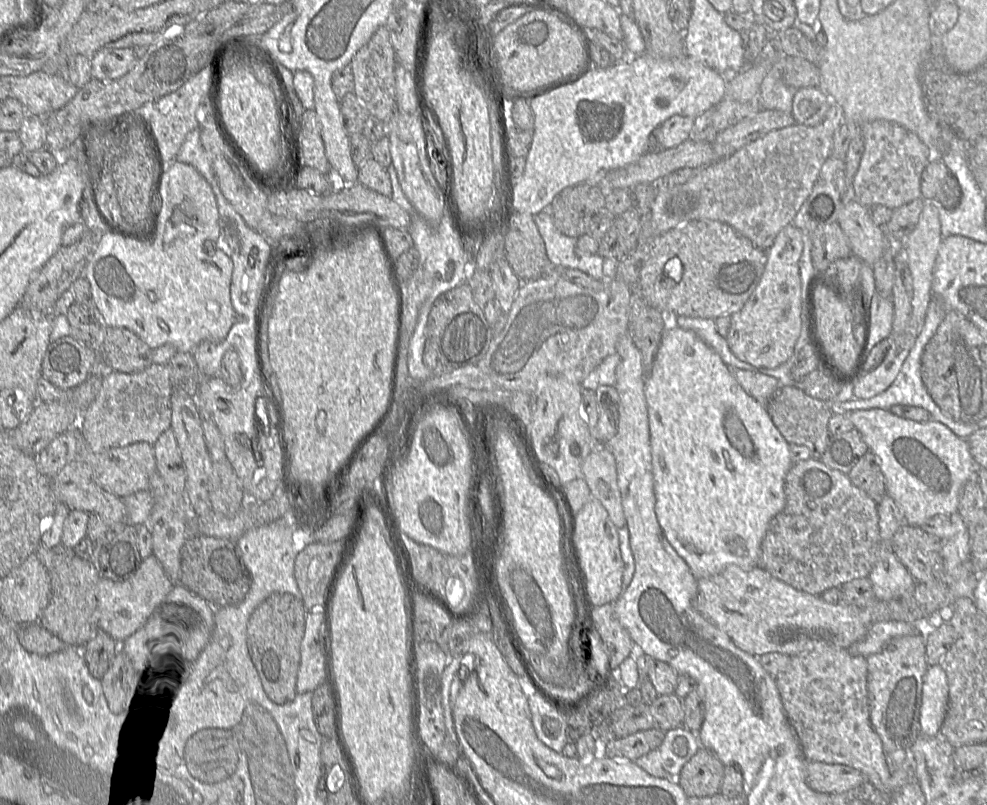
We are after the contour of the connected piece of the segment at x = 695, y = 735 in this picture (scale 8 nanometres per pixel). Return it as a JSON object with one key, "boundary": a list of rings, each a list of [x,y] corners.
{"boundary":[[[684,725],[666,731],[658,748],[663,769],[675,778],[701,747],[699,732],[692,732]]]}

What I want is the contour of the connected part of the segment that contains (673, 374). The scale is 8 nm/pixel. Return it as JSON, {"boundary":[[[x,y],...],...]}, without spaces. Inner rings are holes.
{"boundary":[[[671,323],[667,325],[662,333],[660,346],[651,370],[646,372],[644,393],[648,411],[653,484],[656,500],[655,513],[664,536],[698,579],[718,574],[729,566],[738,566],[743,569],[757,567],[760,559],[761,543],[769,522],[785,507],[784,480],[793,465],[789,444],[773,424],[765,406],[744,391],[730,374],[719,355],[695,332],[682,329]]]}

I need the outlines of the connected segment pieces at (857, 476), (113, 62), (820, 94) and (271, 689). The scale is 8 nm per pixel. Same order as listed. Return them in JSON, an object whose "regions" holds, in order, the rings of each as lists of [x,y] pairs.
{"regions":[[[[868,451],[848,473],[851,482],[863,490],[878,505],[887,494],[885,478],[881,471],[879,459]]],[[[104,48],[91,58],[92,78],[113,80],[124,76],[137,58],[132,48]]],[[[818,87],[797,89],[792,102],[792,115],[796,124],[817,126],[823,122],[831,99]]],[[[274,592],[251,614],[247,624],[247,647],[267,696],[277,704],[286,704],[296,697],[300,666],[300,648],[305,632],[307,610],[302,598],[286,592]]]]}

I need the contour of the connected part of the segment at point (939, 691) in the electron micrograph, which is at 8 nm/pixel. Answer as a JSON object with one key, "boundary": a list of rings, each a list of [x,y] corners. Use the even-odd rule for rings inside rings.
{"boundary":[[[940,664],[930,666],[923,676],[920,708],[921,734],[927,737],[940,735],[948,711],[949,687],[947,675]]]}

